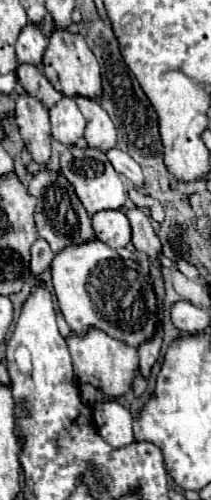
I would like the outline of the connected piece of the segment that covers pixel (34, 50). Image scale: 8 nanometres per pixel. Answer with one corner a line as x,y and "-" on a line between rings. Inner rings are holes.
27,23
19,37
17,37
17,59
19,63
31,63
31,65
41,65
41,57
47,45
47,37
41,33
39,25

